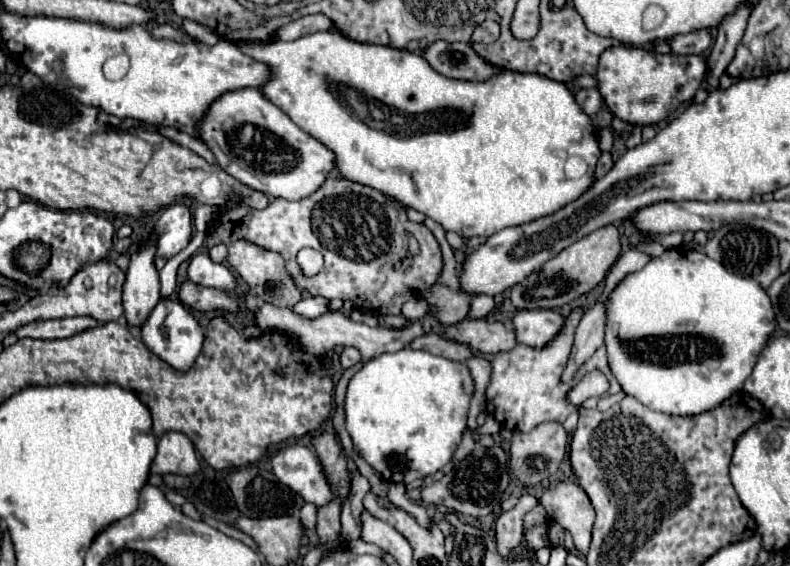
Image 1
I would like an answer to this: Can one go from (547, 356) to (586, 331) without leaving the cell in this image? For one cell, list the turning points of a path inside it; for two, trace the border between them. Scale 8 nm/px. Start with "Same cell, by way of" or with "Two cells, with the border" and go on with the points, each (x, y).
Two cells, with the border (572, 381), (565, 382), (562, 379), (562, 375), (566, 370), (572, 352), (577, 326), (579, 325), (579, 322), (581, 321), (581, 318), (584, 314)

